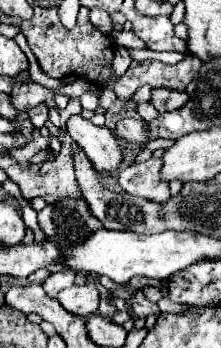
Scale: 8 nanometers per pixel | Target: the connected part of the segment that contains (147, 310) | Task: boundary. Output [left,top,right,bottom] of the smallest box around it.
[131,290,161,318]

